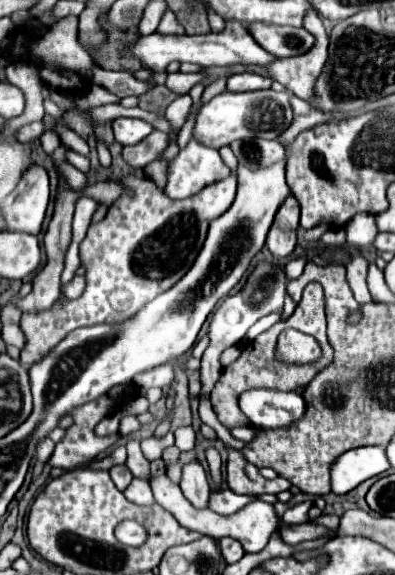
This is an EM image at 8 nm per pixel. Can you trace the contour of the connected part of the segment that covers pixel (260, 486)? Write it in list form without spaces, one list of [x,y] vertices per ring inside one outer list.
[[[236,449],[228,451],[226,481],[228,481],[228,487],[234,493],[262,495],[262,493],[280,493],[280,491],[288,491],[290,489],[290,481],[288,479],[278,477],[278,479],[266,481],[264,477],[260,477],[258,469],[252,467],[246,461],[246,457],[242,457],[242,453],[236,451]]]

